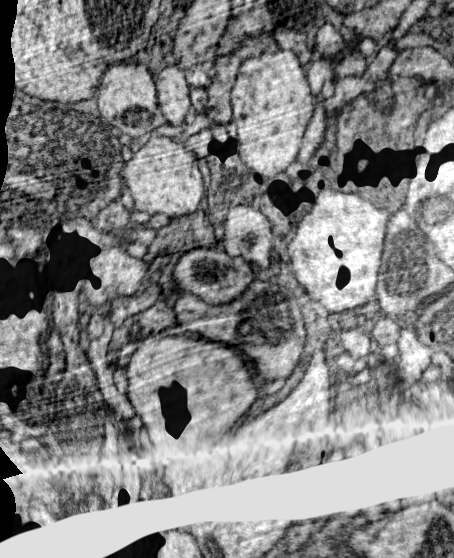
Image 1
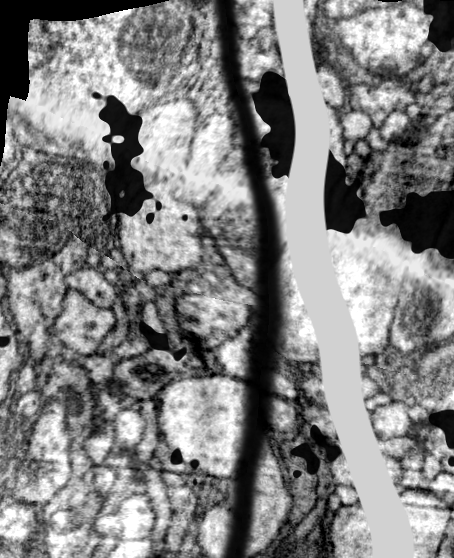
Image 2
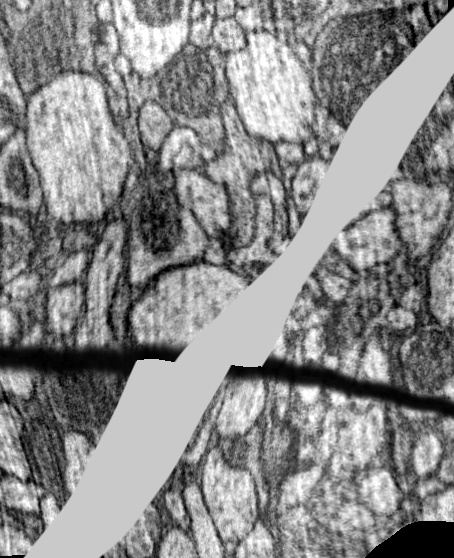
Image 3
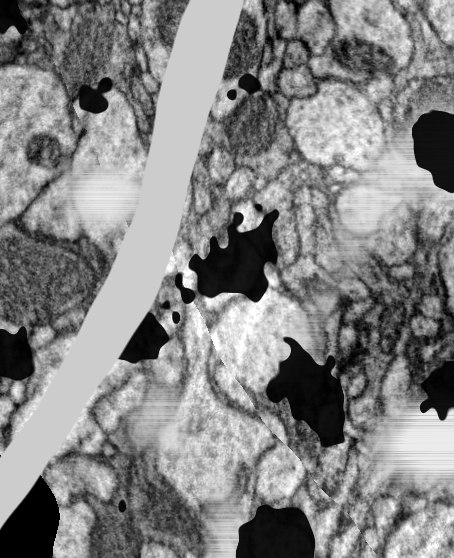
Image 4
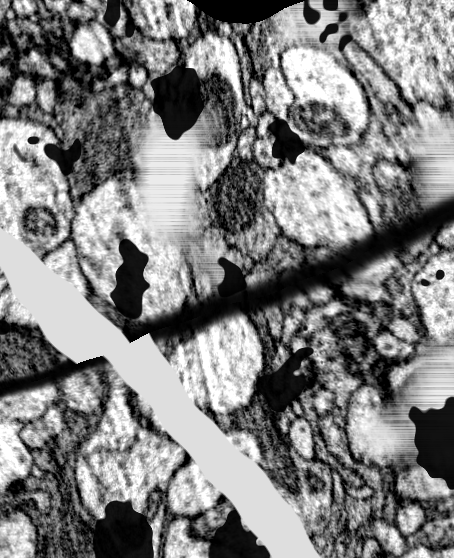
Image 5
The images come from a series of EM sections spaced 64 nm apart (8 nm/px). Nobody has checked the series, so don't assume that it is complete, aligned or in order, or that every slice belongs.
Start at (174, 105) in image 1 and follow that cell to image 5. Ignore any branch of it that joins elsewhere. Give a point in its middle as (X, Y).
(278, 97)

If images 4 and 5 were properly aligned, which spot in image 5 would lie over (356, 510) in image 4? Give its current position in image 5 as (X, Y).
(344, 544)

